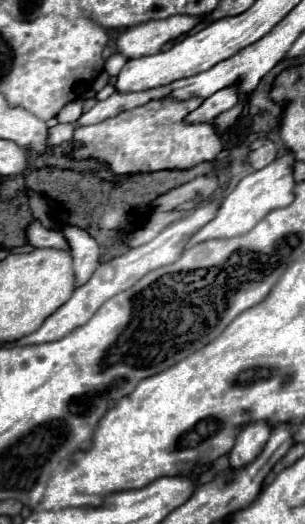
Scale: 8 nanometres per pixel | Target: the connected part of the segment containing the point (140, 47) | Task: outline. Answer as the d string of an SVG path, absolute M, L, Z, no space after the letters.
M170 16L164 20L148 20L144 24L136 24L134 28L130 26L116 40L118 52L128 60L158 54L166 42L178 38L180 34L190 32L200 20L204 18Z

